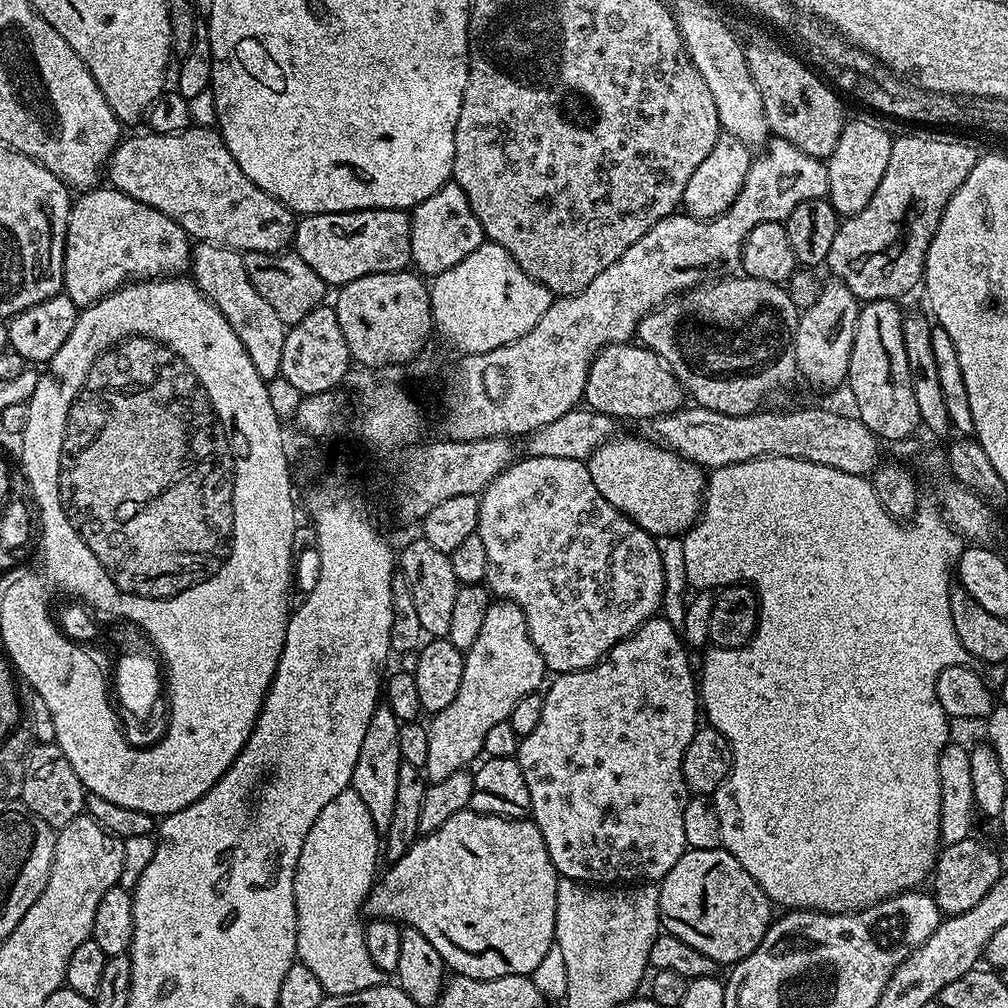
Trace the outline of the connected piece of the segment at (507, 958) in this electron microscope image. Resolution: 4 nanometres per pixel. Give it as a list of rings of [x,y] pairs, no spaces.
[[[471,810],[459,812],[454,818],[446,818],[438,830],[421,835],[391,867],[373,883],[362,905],[363,915],[403,921],[418,930],[453,973],[475,980],[532,976],[548,951],[553,951],[558,873],[554,862],[550,862],[542,830],[531,818],[511,820]]]

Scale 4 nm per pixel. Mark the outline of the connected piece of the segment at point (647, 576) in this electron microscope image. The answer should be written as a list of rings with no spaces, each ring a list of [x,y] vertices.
[[[525,455],[523,459],[517,459],[509,468],[502,470],[502,474],[498,474],[498,478],[494,478],[494,482],[487,484],[478,497],[480,509],[478,510],[476,535],[482,538],[482,542],[486,546],[487,587],[497,597],[520,607],[524,615],[528,617],[529,625],[536,626],[544,620],[544,616],[540,612],[544,612],[547,608],[552,608],[556,604],[556,592],[554,589],[548,588],[548,580],[544,575],[547,574],[548,567],[551,564],[560,568],[560,640],[564,645],[559,648],[556,644],[548,644],[547,634],[537,631],[534,636],[536,647],[546,658],[552,658],[560,652],[560,656],[564,660],[576,660],[581,656],[584,659],[581,661],[595,661],[608,653],[618,641],[632,635],[636,629],[641,628],[645,622],[661,611],[660,603],[664,600],[664,556],[660,553],[659,546],[656,545],[659,544],[657,537],[651,536],[646,530],[639,528],[631,518],[616,509],[610,502],[606,502],[606,498],[602,498],[602,494],[598,494],[598,486],[594,486],[594,478],[590,478],[590,470],[585,461],[575,460],[574,458],[538,458],[530,455]]]

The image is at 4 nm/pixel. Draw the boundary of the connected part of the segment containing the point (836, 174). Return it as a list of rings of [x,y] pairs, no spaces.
[[[849,119],[838,138],[838,146],[834,146],[832,155],[828,157],[828,194],[827,200],[841,218],[847,218],[866,210],[866,202],[874,198],[874,190],[878,190],[878,182],[882,182],[882,174],[886,174],[886,166],[890,166],[890,150],[893,133],[888,133],[880,124],[872,120]]]

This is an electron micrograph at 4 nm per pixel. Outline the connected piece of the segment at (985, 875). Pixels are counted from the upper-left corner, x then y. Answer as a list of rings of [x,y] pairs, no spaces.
[[[976,838],[954,842],[941,847],[940,854],[936,857],[934,875],[930,880],[930,895],[945,917],[957,916],[978,906],[978,902],[990,894],[990,886],[998,882],[1001,871],[1000,856],[990,845],[983,844]]]

